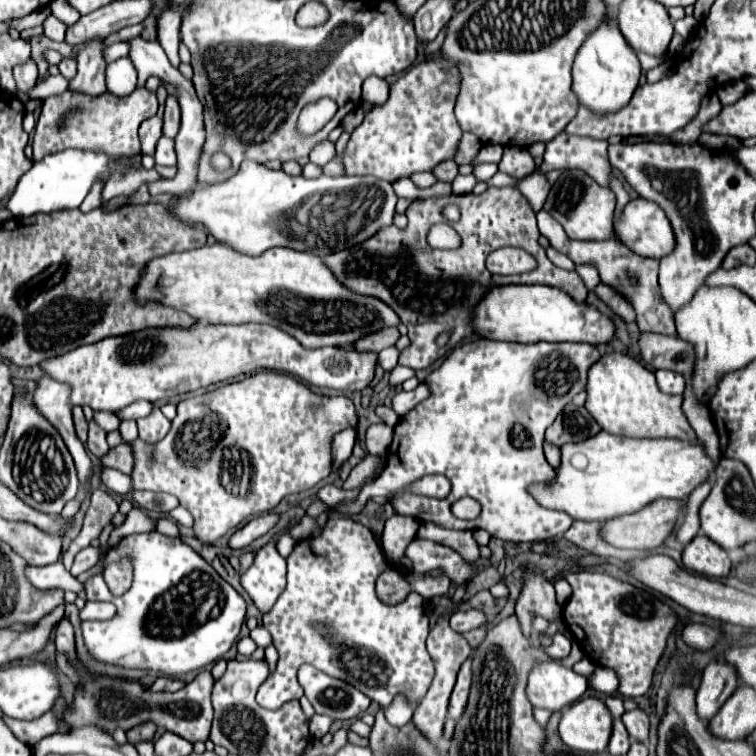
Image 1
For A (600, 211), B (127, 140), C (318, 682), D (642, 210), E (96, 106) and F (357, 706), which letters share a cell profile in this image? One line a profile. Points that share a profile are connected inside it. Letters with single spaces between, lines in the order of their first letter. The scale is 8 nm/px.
A
B E
C F
D

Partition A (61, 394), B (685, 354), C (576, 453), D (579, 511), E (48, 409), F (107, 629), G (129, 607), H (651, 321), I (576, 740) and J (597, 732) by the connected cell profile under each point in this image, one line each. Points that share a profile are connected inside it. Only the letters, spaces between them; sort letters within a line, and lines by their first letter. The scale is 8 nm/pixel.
A E
B
C D
F G
H
I J

